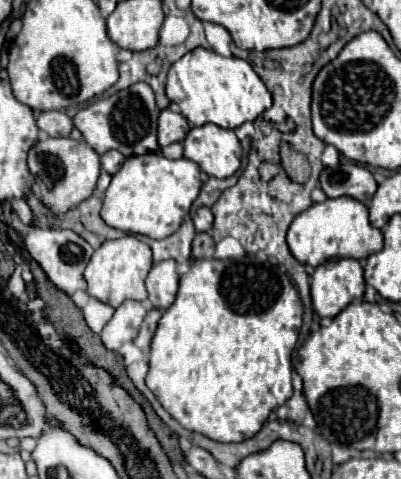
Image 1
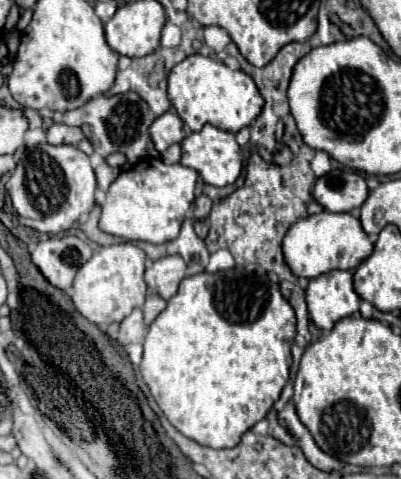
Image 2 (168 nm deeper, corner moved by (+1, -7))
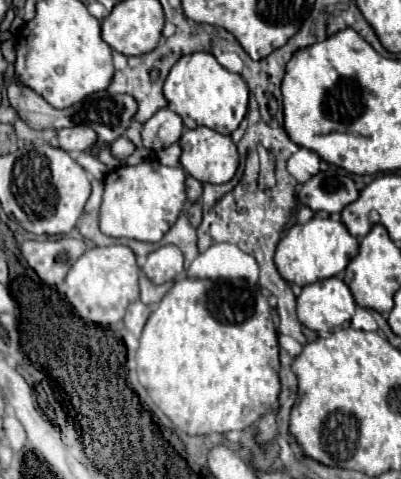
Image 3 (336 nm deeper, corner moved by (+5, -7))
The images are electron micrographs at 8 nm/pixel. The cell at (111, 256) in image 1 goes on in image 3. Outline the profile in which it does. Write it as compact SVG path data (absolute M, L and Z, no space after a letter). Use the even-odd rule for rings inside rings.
M126 245L92 247L88 249L66 275L66 297L80 319L98 325L112 325L122 321L126 307L140 299L138 291L140 267L136 255Z

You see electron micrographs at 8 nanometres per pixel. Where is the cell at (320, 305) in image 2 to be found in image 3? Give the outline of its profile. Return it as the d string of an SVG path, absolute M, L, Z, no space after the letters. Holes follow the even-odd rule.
M328 277L302 287L298 297L298 319L316 333L348 325L356 303L340 277Z

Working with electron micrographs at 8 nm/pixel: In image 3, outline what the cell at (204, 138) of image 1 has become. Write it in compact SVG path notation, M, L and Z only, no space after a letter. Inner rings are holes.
M196 127L184 131L184 135L180 137L180 147L180 165L190 177L198 179L200 183L226 183L234 177L238 169L238 151L230 135L222 135L208 127Z

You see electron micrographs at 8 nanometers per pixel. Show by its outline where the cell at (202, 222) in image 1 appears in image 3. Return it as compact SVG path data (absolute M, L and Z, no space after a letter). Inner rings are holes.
M194 177L186 179L186 193L188 193L188 203L196 203L202 197L202 183Z

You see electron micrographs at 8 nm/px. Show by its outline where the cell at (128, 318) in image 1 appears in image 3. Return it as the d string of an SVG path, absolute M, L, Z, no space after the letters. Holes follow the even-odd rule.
M134 301L134 303L128 307L126 317L124 317L126 329L128 329L132 335L140 337L146 321L148 321L148 317L150 317L150 311L152 311L152 307L146 307L142 301Z

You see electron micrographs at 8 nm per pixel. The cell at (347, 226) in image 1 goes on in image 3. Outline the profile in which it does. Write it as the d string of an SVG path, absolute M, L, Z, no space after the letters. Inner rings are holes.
M314 217L304 225L300 223L292 225L284 233L284 237L278 243L274 263L280 275L288 283L296 283L304 287L304 285L316 283L318 279L340 275L346 269L348 261L354 259L354 255L358 255L358 249L360 249L358 239L350 235L350 231L342 221L334 221L330 217Z

